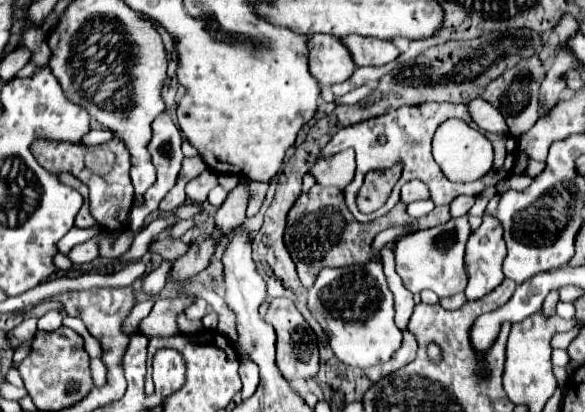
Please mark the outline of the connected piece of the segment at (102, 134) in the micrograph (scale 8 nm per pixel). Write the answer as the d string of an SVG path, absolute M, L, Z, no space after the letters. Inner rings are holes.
M101 128L101 130L89 130L89 134L83 138L83 144L85 146L95 146L95 144L109 142L113 138L115 138L115 134L111 134L111 130L105 130L105 128Z

